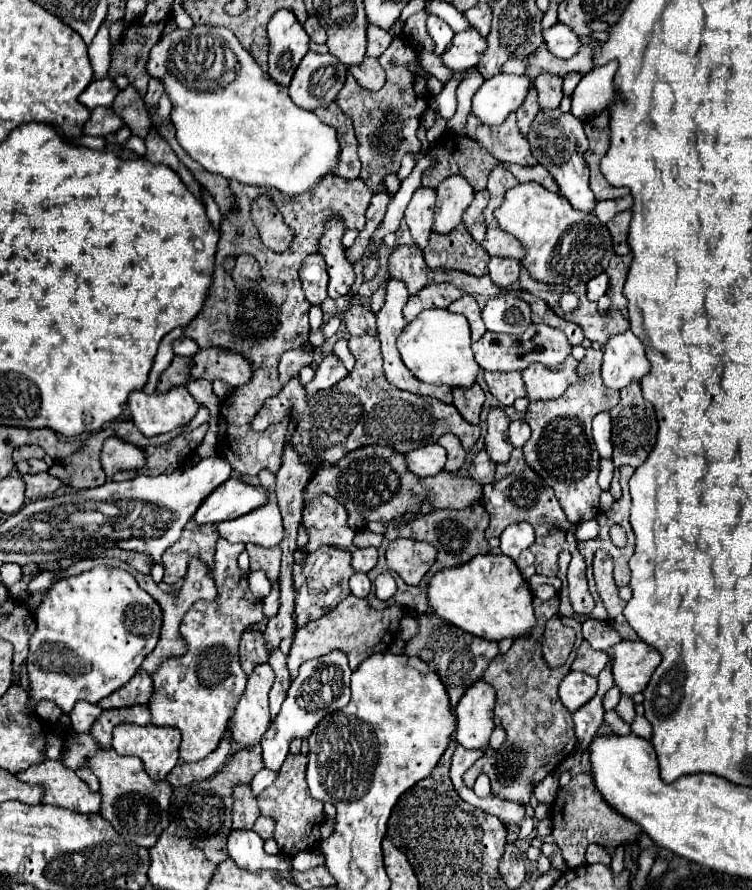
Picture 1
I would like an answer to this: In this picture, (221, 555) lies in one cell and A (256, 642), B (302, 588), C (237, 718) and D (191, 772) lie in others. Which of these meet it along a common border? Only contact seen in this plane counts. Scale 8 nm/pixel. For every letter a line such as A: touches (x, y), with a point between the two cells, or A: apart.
A: touches (239, 647)
B: apart
C: touches (236, 703)
D: touches (210, 753)

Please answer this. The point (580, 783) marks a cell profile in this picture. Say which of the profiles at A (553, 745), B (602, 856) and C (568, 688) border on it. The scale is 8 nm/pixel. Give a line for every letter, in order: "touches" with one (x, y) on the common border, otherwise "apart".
A: apart
B: touches (591, 844)
C: apart

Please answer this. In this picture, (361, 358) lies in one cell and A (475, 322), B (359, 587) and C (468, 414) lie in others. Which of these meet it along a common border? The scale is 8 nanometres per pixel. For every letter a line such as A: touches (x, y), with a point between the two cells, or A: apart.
A: apart
B: apart
C: touches (462, 416)

